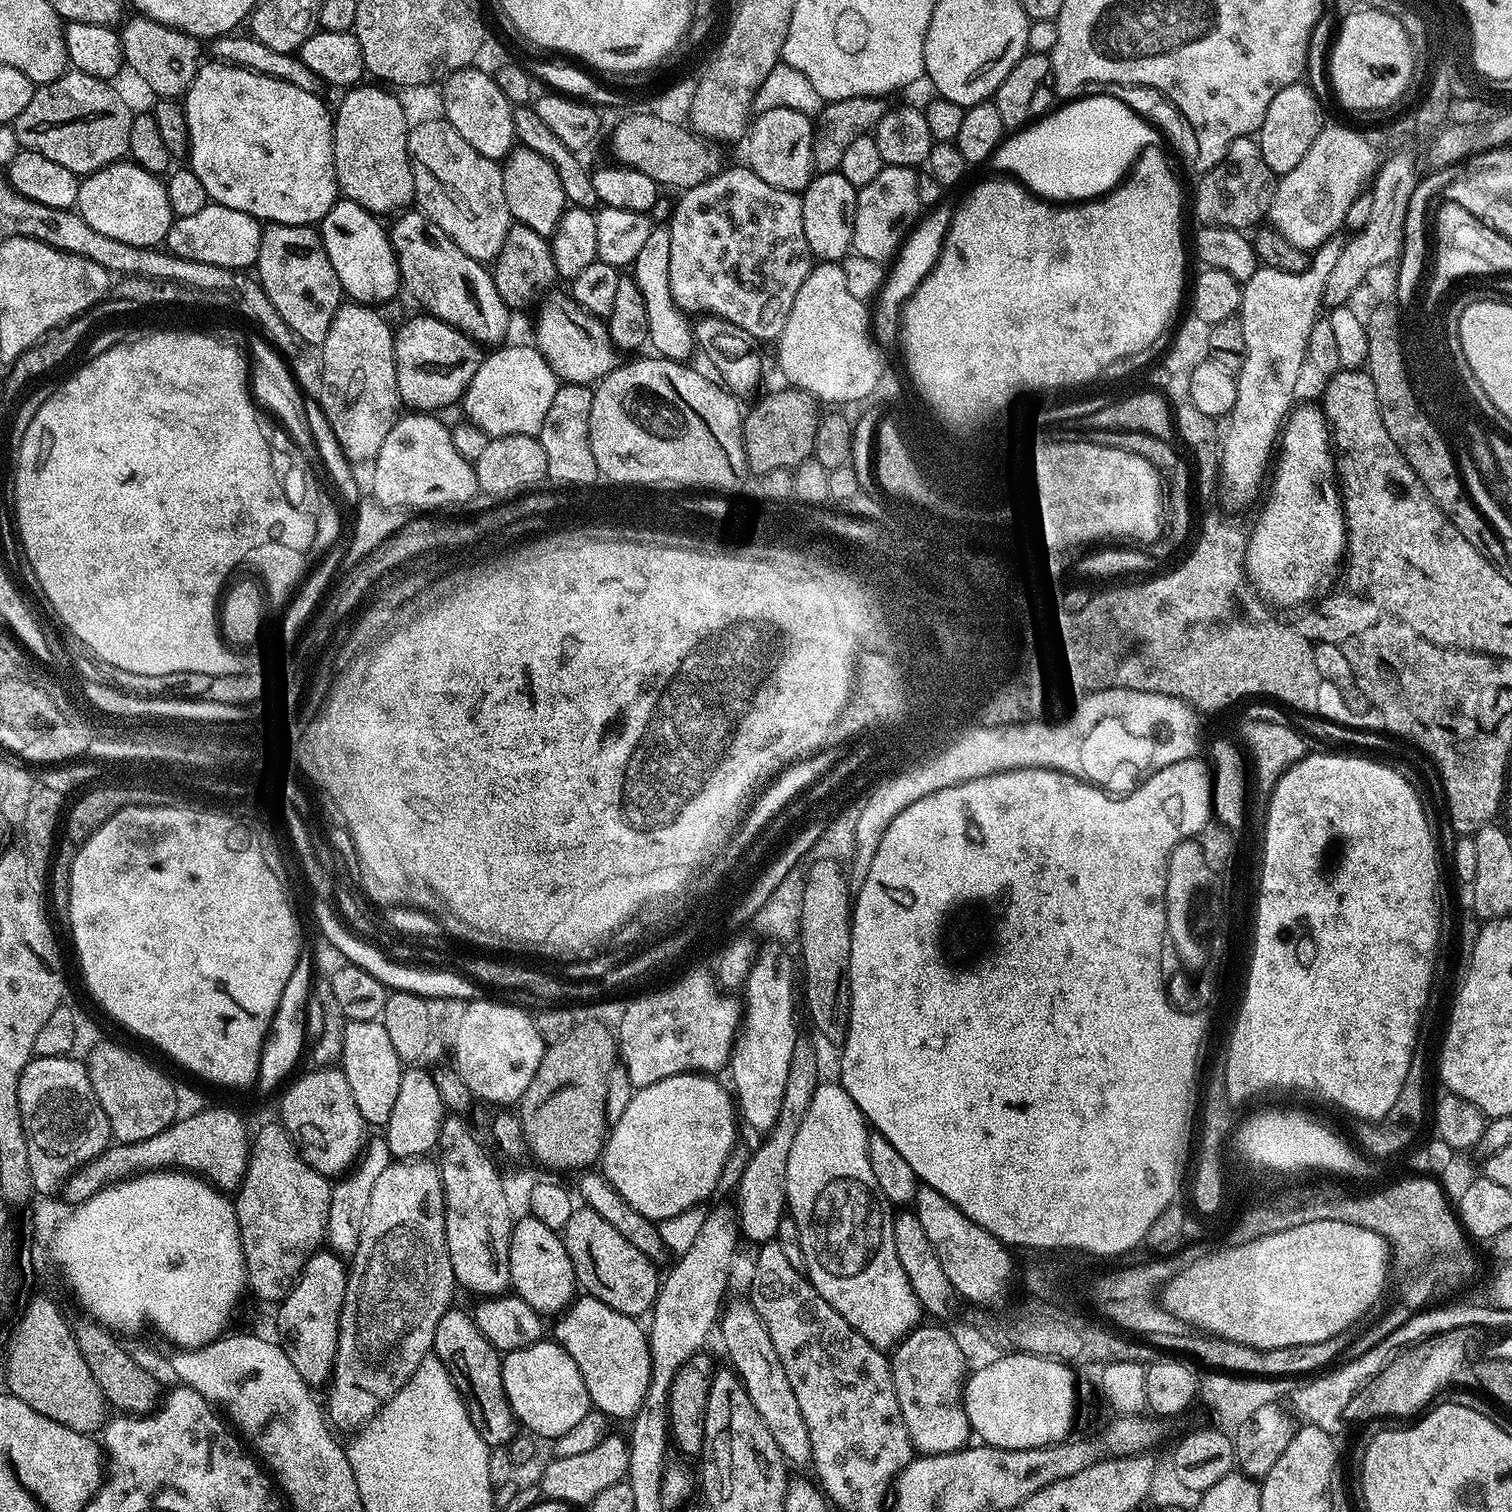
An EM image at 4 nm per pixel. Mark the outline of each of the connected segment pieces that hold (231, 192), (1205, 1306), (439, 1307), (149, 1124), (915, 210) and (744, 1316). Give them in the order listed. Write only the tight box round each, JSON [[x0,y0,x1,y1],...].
[[182,62,338,225],[1162,1220,1390,1348],[326,1158,458,1429],[86,1038,178,1144],[852,164,921,265],[721,1301,811,1466]]

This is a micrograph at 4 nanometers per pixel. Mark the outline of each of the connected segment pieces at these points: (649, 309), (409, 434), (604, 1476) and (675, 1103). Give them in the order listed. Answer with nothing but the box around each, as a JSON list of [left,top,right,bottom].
[[630,223,694,361],[372,414,478,510],[538,1434,629,1505],[602,1074,736,1222]]

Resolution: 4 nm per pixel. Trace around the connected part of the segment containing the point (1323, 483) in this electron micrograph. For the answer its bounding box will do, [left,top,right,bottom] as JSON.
[1243,404,1348,608]

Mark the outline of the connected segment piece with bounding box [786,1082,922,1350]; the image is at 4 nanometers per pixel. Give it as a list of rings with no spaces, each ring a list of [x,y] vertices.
[[[821,1082],[814,1090],[814,1098],[810,1098],[810,1110],[806,1110],[802,1126],[798,1126],[794,1146],[790,1146],[790,1158],[786,1162],[786,1208],[790,1219],[798,1226],[804,1272],[818,1294],[826,1298],[866,1342],[881,1350],[892,1350],[921,1323],[922,1309],[894,1250],[894,1208],[874,1179],[874,1170],[870,1170],[869,1135],[869,1125],[854,1098],[850,1098],[838,1082]]]

